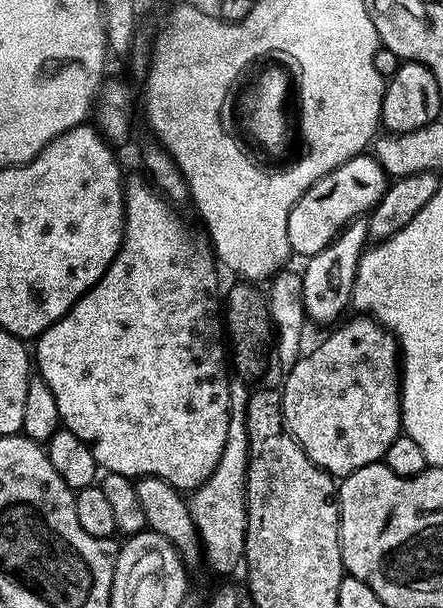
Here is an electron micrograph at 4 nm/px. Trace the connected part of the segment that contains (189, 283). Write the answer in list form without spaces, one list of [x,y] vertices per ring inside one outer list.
[[[134,176],[125,181],[126,189],[126,225],[124,238],[112,266],[83,294],[48,330],[44,330],[36,338],[32,348],[32,360],[36,365],[37,375],[48,382],[48,387],[56,398],[56,410],[61,427],[67,428],[76,438],[80,438],[92,450],[99,469],[106,472],[124,474],[131,478],[155,476],[168,482],[179,490],[198,488],[216,470],[221,461],[221,451],[224,450],[228,438],[228,422],[230,421],[229,388],[231,377],[228,372],[228,344],[224,339],[224,316],[220,311],[220,296],[218,300],[218,272],[216,257],[209,247],[201,248],[194,244],[192,237],[186,233],[182,220],[174,216],[172,204],[163,198],[158,189],[141,176]]]

